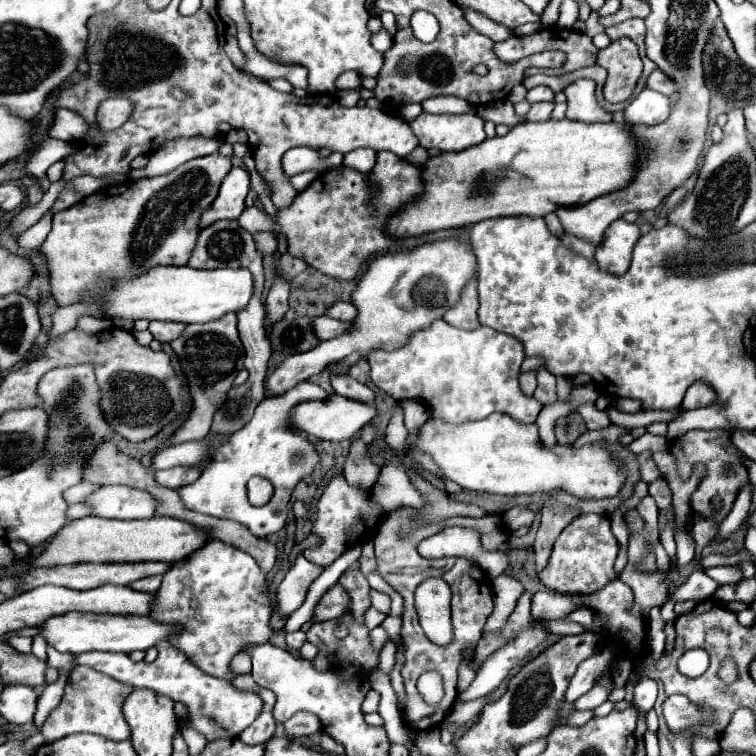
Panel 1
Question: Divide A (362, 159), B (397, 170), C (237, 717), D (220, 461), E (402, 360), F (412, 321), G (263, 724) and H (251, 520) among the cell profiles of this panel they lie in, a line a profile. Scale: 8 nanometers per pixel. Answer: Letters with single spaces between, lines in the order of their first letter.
A
B
C
D H
E
F
G

